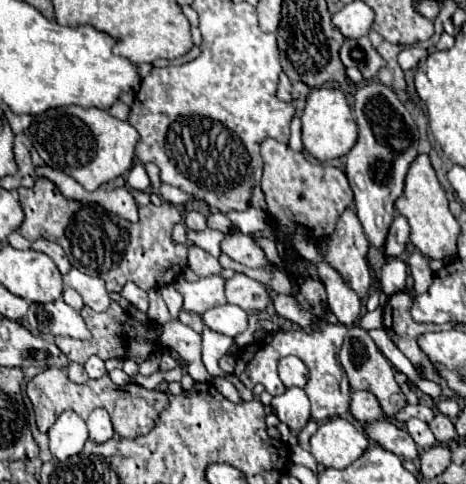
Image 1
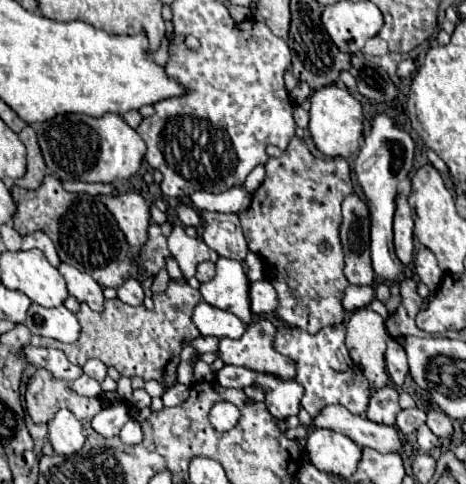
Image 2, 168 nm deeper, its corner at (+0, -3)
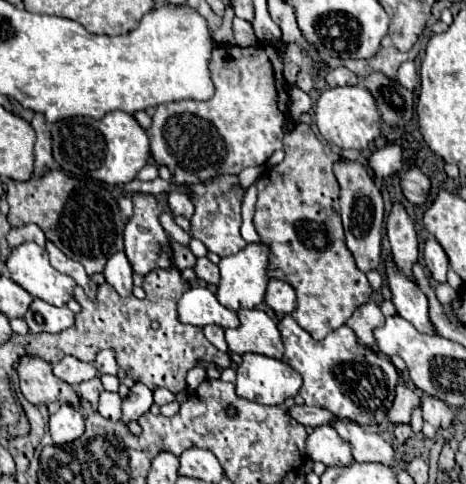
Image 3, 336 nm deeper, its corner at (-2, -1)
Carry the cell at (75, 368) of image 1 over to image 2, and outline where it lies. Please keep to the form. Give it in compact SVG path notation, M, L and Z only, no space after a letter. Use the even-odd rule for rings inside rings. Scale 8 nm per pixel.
M81 375L81 377L77 377L77 379L73 379L73 381L69 381L69 387L73 389L73 391L77 391L79 395L85 395L85 397L99 397L101 395L101 385L95 381L95 379L91 379L89 375Z

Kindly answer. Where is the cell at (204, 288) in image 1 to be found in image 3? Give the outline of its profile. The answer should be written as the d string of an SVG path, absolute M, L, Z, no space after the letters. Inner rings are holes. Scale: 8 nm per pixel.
M249 243L245 249L241 249L235 255L223 257L219 263L221 269L221 281L217 287L217 299L221 305L227 305L229 309L237 311L239 307L259 307L265 299L267 283L269 283L269 245L267 243Z

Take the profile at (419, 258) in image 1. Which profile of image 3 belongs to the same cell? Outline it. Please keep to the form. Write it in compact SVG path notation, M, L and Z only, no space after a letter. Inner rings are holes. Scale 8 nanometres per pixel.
M433 237L427 239L425 249L423 249L423 257L425 257L427 269L431 271L431 277L433 277L437 283L447 283L449 259L447 259L447 253L443 251L443 247L441 247Z

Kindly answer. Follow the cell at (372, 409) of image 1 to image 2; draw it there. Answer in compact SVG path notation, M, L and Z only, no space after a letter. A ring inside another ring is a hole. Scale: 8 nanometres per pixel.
M391 385L383 387L383 389L375 389L373 395L371 395L371 399L369 399L365 417L369 421L375 421L375 423L395 425L395 417L401 411L397 397L399 397L399 393Z

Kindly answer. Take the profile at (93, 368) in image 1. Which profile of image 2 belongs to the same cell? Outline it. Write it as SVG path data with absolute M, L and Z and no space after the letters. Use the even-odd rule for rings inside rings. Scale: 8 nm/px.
M89 359L85 365L83 365L83 373L87 373L89 377L97 379L99 383L103 383L103 379L107 377L107 367L103 361L99 359Z

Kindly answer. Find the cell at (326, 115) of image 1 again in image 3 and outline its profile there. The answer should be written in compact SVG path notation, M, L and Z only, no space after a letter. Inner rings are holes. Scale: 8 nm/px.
M331 87L321 93L315 105L315 123L319 133L339 149L367 149L381 133L381 113L369 89L365 87Z

